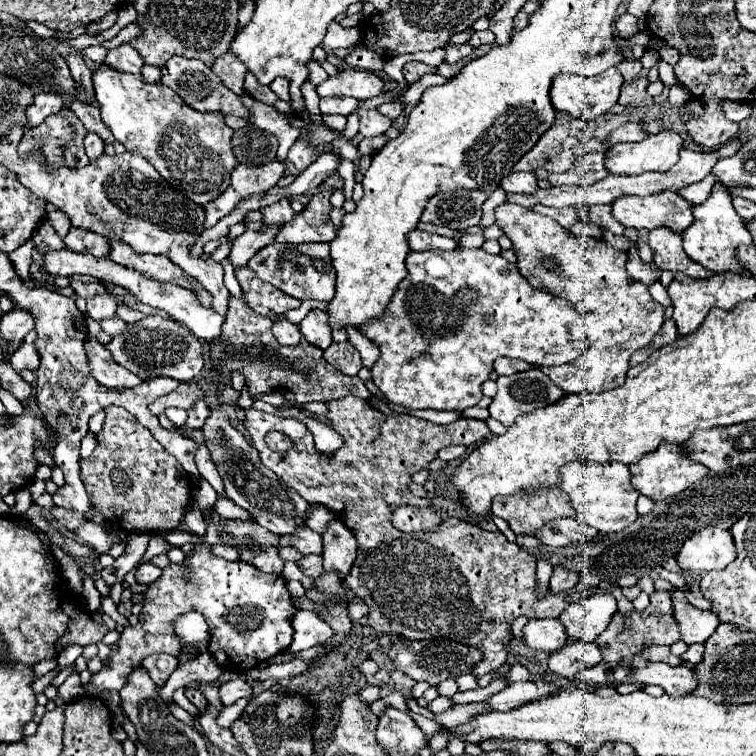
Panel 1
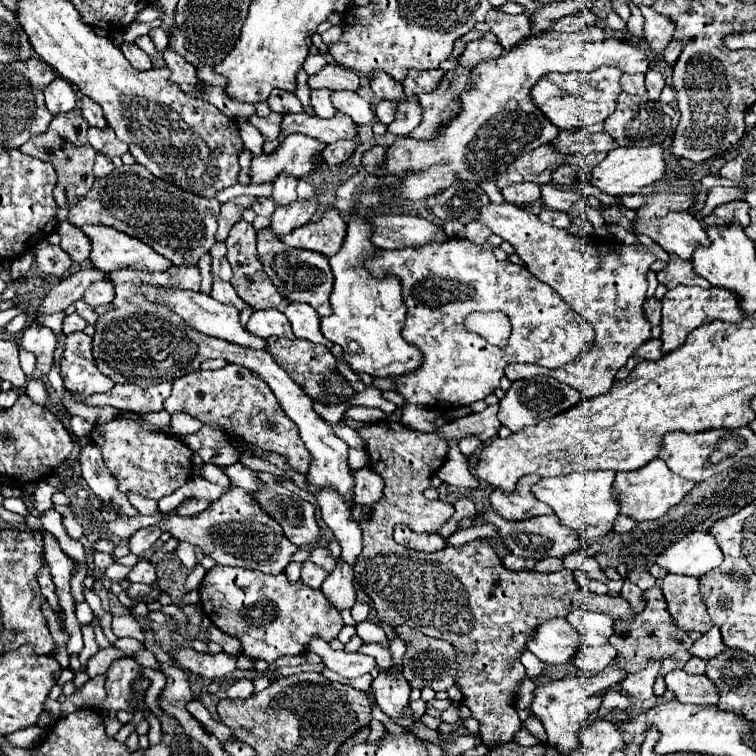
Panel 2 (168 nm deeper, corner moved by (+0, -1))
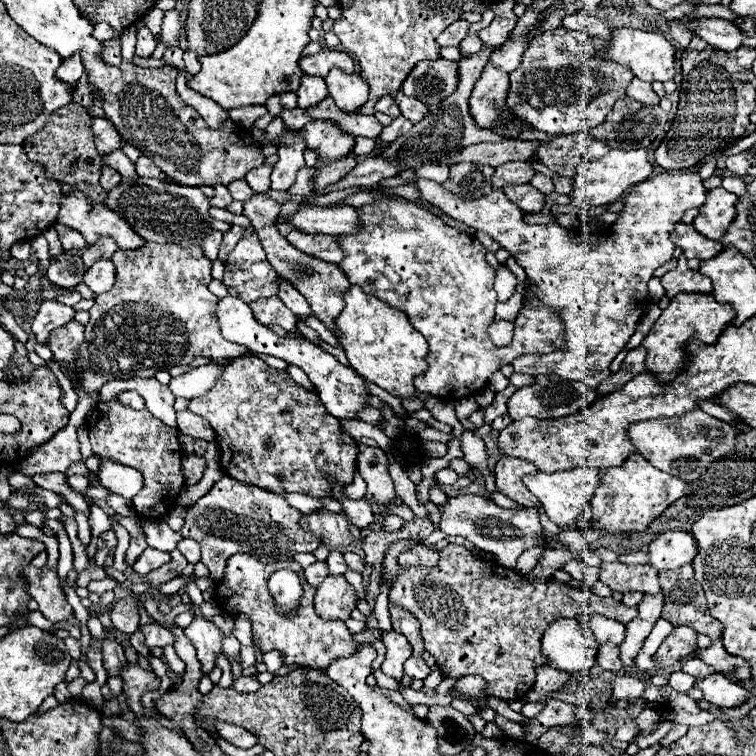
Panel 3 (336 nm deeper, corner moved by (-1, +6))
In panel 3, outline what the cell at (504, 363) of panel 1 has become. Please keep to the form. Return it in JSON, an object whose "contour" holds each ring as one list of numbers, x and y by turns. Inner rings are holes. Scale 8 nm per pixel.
{"contour":[[662,172,654,178,648,178,648,182,640,182,640,186,632,186,632,190,624,198,622,216,608,230,592,238,582,238,572,230,562,228,558,222,542,226,524,222,524,212,514,202,510,202,502,190,494,190,492,194,482,196,478,200,460,200,454,194,448,194,448,190,444,190,440,184,430,180,418,180,418,188,424,200,432,202,442,212,464,222,466,226,490,234,500,246,504,246,518,260,518,264,524,266,526,276,534,282,534,290,538,292,540,300,556,308,556,314,562,314,560,318,566,324,566,348,542,356,519,356,518,360,512,362,514,372,530,376,536,376,540,372,554,372,566,380,584,382,590,388,598,388,598,384,608,378,612,360,634,334,636,324,642,318,642,312,648,302,648,280,652,278,654,270,666,260,670,260,674,254,676,246,668,238,672,226,682,218,688,208,700,208,706,198,704,184,696,172]]}

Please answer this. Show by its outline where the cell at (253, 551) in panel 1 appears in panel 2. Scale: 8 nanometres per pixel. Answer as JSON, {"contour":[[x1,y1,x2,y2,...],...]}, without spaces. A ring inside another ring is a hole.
{"contour":[[229,487,215,503,211,503,203,513,195,517,181,517,177,513,169,513,163,517,157,525,145,527,137,531,129,539,129,549,135,555,143,555,145,551,151,549,151,545,159,539,161,533,171,533,177,541,191,543,195,547,201,547,201,551,209,557,213,557,219,565,229,565,229,567,245,567,269,575,279,575,285,571,289,565,291,557,299,551,297,545,293,545,283,529,279,527,273,517,269,517,255,497,241,487]]}

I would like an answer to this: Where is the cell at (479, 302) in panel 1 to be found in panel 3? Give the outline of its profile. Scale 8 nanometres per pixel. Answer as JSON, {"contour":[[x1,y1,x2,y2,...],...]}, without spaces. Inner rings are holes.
{"contour":[[402,198,362,206,358,214,362,216,362,232,340,236,344,250,340,268,350,284,358,284,364,292,402,310,432,346,428,372,414,378,418,392,440,400,472,396,482,392,488,378,502,366,512,364,514,358,564,348,562,318,534,292,524,298,524,306,516,316,512,344,498,348,488,338,486,326,492,322,496,306,494,268,486,262,486,248,472,236,450,228,438,216]]}

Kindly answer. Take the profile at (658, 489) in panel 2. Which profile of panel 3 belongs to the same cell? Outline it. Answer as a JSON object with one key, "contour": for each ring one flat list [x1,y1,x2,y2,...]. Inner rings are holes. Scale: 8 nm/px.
{"contour":[[632,454,628,462,624,462,620,468,606,470,600,488,596,490,592,502,590,502,590,522,580,522,580,530,588,528,606,528,608,532,640,532,646,530,646,526,660,516,672,502,676,502,680,496,684,496,686,482,678,476,672,476,668,472,662,472,654,468,642,454]]}

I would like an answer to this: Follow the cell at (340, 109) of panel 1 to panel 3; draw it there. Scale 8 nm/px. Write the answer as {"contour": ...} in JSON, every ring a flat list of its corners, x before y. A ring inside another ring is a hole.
{"contour":[[302,76,300,88,296,94,298,94,298,106,306,110,308,106,316,106,328,96,326,82,318,76]]}

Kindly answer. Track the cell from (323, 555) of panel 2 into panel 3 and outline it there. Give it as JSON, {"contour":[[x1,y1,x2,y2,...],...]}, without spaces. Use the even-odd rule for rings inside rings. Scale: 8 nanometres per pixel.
{"contour":[[332,550,332,552,328,554,326,562,328,562,328,566,330,566,330,574,344,574,346,568,348,568,346,562,344,562,344,558,342,558,342,552,338,552,338,550]]}

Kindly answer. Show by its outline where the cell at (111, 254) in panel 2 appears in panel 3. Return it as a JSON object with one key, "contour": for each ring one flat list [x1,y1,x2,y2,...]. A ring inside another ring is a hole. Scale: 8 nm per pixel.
{"contour":[[76,190,76,194,70,194,68,198,62,198,56,222,78,230,88,246,96,244,104,236,110,236,120,250,138,250,146,244,128,226,128,222,120,218,120,214,108,210,102,204,88,202,88,198,80,194,80,190]]}

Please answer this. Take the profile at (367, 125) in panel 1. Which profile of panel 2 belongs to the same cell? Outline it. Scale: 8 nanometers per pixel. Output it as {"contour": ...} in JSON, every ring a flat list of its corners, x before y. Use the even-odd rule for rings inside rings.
{"contour":[[333,91,331,99,333,99,335,109,341,111,343,115,349,115,359,127,373,123,375,119,373,107,355,91]]}

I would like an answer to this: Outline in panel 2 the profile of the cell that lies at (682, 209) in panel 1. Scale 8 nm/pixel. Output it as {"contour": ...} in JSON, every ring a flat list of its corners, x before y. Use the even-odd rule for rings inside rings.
{"contour":[[685,211,669,213,661,219,647,219,637,221,639,233,651,237,659,247,663,247,667,253,675,253,685,261,691,261,691,253,699,245,709,245,707,233,701,227,701,223]]}

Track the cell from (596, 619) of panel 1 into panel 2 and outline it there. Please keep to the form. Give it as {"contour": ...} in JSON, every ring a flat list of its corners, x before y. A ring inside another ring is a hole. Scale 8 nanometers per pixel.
{"contour":[[579,609,569,613,567,621,583,637,583,645,603,645,613,633,613,619,605,617,605,613]]}

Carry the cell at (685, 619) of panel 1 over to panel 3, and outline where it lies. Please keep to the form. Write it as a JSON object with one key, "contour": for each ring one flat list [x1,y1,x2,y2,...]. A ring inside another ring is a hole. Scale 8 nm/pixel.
{"contour":[[718,638,716,642,712,642,708,648,704,650,696,650,696,656,700,656,700,660,704,660,708,666,712,666,716,672,728,672,728,670,736,670,736,678,740,680,748,680,750,678,750,666,748,662,744,662,742,658,736,658,732,654,728,654,722,646,722,640]]}

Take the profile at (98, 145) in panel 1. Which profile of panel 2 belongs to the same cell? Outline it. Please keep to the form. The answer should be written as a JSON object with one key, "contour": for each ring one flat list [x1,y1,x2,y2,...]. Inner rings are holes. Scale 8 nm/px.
{"contour":[[97,153,97,159,95,159,95,177,99,179,99,177,105,177,105,175,111,175,113,173,113,169,115,169,115,165,105,157,105,155,99,155]]}

